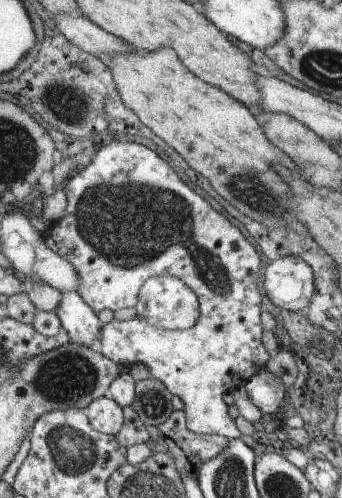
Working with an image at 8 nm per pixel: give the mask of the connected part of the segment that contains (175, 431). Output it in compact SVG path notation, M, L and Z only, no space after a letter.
M173 410L170 418L158 426L162 438L170 445L180 475L197 478L200 466L227 448L229 438L218 434L194 434L188 430L184 410Z

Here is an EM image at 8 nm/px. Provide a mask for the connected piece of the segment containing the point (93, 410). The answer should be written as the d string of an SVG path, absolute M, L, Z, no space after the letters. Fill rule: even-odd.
M108 395L100 397L87 406L92 426L101 433L117 435L124 424L123 407Z

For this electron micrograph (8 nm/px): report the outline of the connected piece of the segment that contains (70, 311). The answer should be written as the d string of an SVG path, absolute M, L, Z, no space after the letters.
M78 291L64 292L55 313L70 336L70 342L94 348L96 334L101 330L102 323Z

